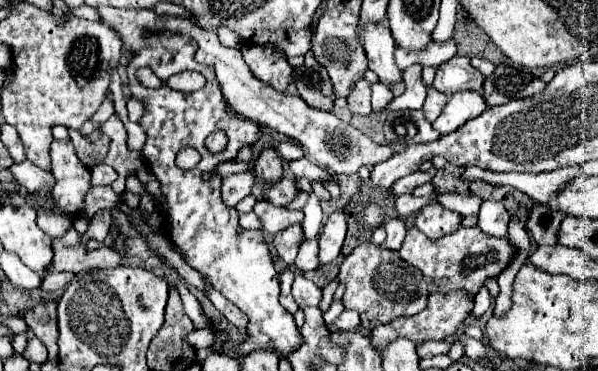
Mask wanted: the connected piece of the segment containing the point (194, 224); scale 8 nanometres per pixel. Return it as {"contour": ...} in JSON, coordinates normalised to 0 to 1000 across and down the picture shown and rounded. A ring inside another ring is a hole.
{"contour":[[[254,84],[244,94],[244,127],[234,132],[211,175],[217,251],[241,278],[241,310],[234,315],[234,342],[244,358],[244,385],[237,396],[241,439],[258,466],[268,493],[274,542],[268,547],[271,612],[281,644],[304,677],[308,704],[324,720],[338,747],[344,747],[361,784],[368,784],[381,811],[405,833],[415,854],[415,903],[418,919],[401,930],[401,957],[421,946],[465,946],[488,951],[505,930],[505,903],[492,871],[492,854],[468,822],[468,763],[465,730],[458,725],[455,687],[448,677],[438,623],[408,623],[398,606],[395,563],[381,558],[368,531],[371,477],[361,472],[365,439],[395,429],[405,396],[428,385],[438,369],[438,342],[415,321],[395,321],[381,305],[381,272],[368,240],[368,224],[358,202],[358,181],[334,175],[324,164],[331,116],[311,89],[291,84]],[[247,175],[271,213],[264,240],[244,240],[227,218],[227,186]],[[304,191],[331,191],[344,208],[344,229],[324,251],[304,251],[281,235],[281,213]],[[375,348],[381,364],[378,407],[355,418],[341,396],[341,375],[361,353]],[[308,396],[324,396],[338,429],[318,456],[304,461],[294,450],[294,412]],[[338,466],[351,466],[348,488],[338,482]]]}

